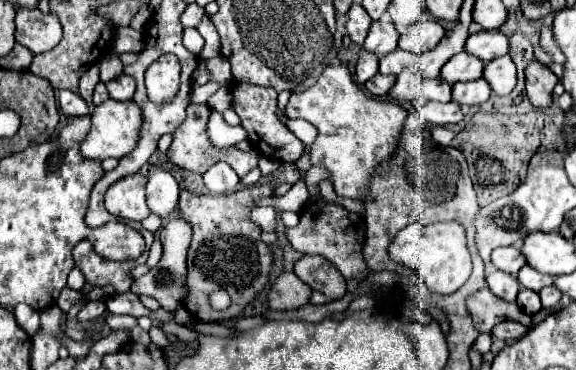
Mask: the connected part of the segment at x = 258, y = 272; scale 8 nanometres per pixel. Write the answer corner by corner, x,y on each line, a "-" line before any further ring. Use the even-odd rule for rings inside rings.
268,178
262,180
262,184
236,190
228,196
198,196
188,190
180,192
178,212
194,232
188,250
188,286
192,288
192,294
186,300
186,310
190,310
190,314
194,314
198,320
216,322
238,318
240,312
268,284
274,254
260,240
262,228
250,220
250,212
256,208
256,200
274,194
274,186
276,180
-
216,290
226,290
232,298
230,308
224,312
210,306
210,294

